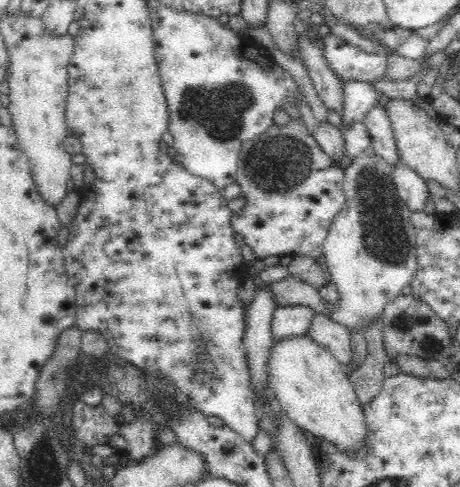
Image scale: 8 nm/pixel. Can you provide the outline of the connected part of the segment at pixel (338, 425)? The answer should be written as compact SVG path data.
M303 335L276 341L268 357L269 387L274 391L274 397L278 399L282 411L288 415L288 418L296 426L303 428L320 440L323 439L332 443L332 445L336 445L340 451L348 454L354 453L365 446L368 430L366 429L366 421L364 421L364 413L362 413L363 404L358 401L344 367L335 360L334 355L326 348L314 343L307 335Z

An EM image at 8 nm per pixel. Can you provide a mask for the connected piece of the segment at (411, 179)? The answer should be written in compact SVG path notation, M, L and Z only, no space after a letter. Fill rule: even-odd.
M402 162L392 167L392 178L406 207L412 213L424 211L429 197L426 181Z

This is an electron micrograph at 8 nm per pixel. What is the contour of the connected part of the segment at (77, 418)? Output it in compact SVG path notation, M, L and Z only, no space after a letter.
M82 399L72 404L71 428L75 438L88 448L107 445L110 438L120 432L110 416L101 405L88 406Z

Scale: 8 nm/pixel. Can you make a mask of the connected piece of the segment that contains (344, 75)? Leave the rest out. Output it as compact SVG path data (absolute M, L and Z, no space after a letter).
M324 34L322 57L340 81L361 80L372 83L384 77L386 57L382 53L368 53L344 41L336 34Z

